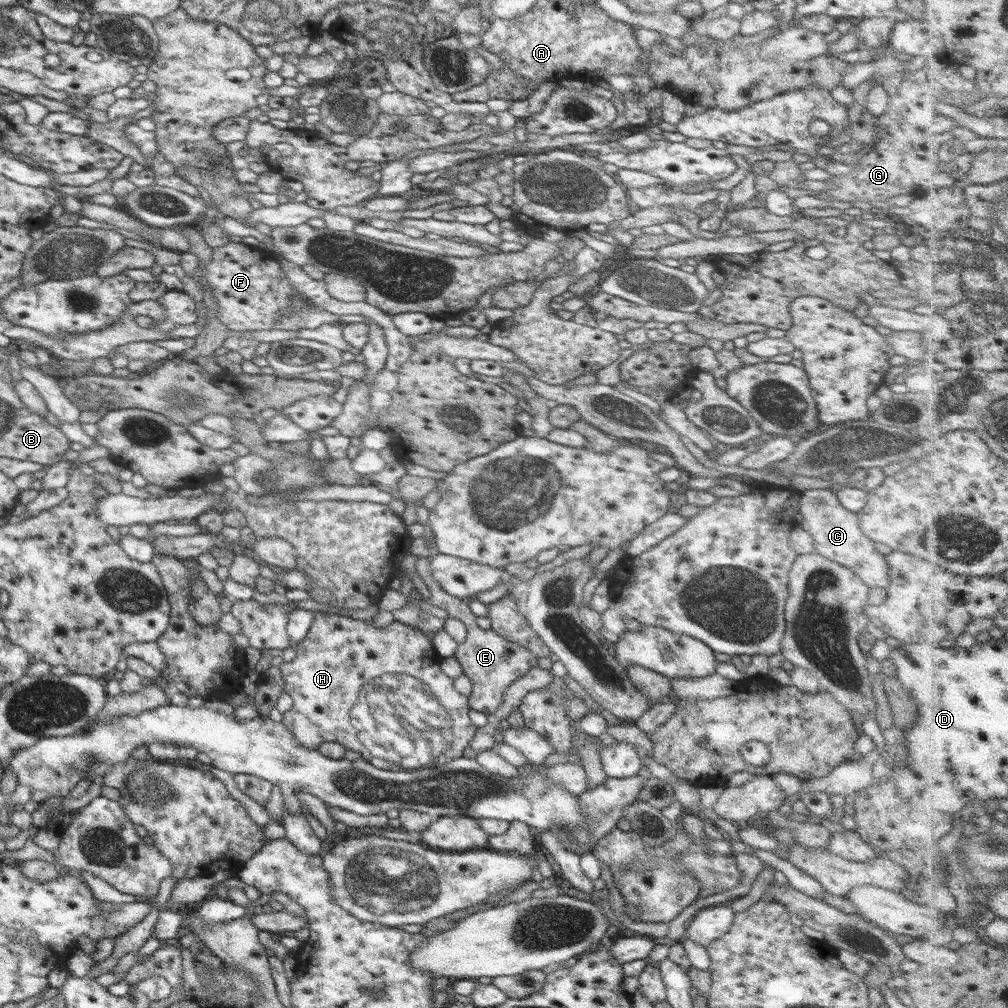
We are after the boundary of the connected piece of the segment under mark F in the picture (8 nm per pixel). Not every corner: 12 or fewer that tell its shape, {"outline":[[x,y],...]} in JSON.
{"outline":[[232,241],[205,275],[216,318],[237,333],[338,321],[309,306],[277,314],[296,292],[269,251]]}

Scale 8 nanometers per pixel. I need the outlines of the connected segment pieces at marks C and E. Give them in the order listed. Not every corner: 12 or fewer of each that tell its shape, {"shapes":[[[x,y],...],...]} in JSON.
{"shapes":[[[831,489],[799,493],[797,524],[817,554],[869,588],[889,585],[884,556]],[[416,557],[415,572],[466,628],[453,658],[471,681],[470,708],[491,715],[505,688],[536,656],[474,623],[468,603],[447,594]]]}

